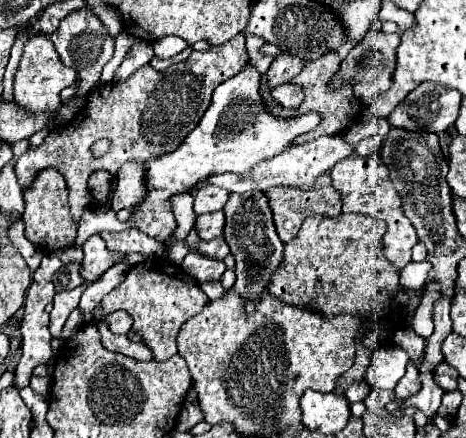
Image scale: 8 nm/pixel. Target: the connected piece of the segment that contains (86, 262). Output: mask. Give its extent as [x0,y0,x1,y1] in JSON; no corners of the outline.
[81,235,125,283]

